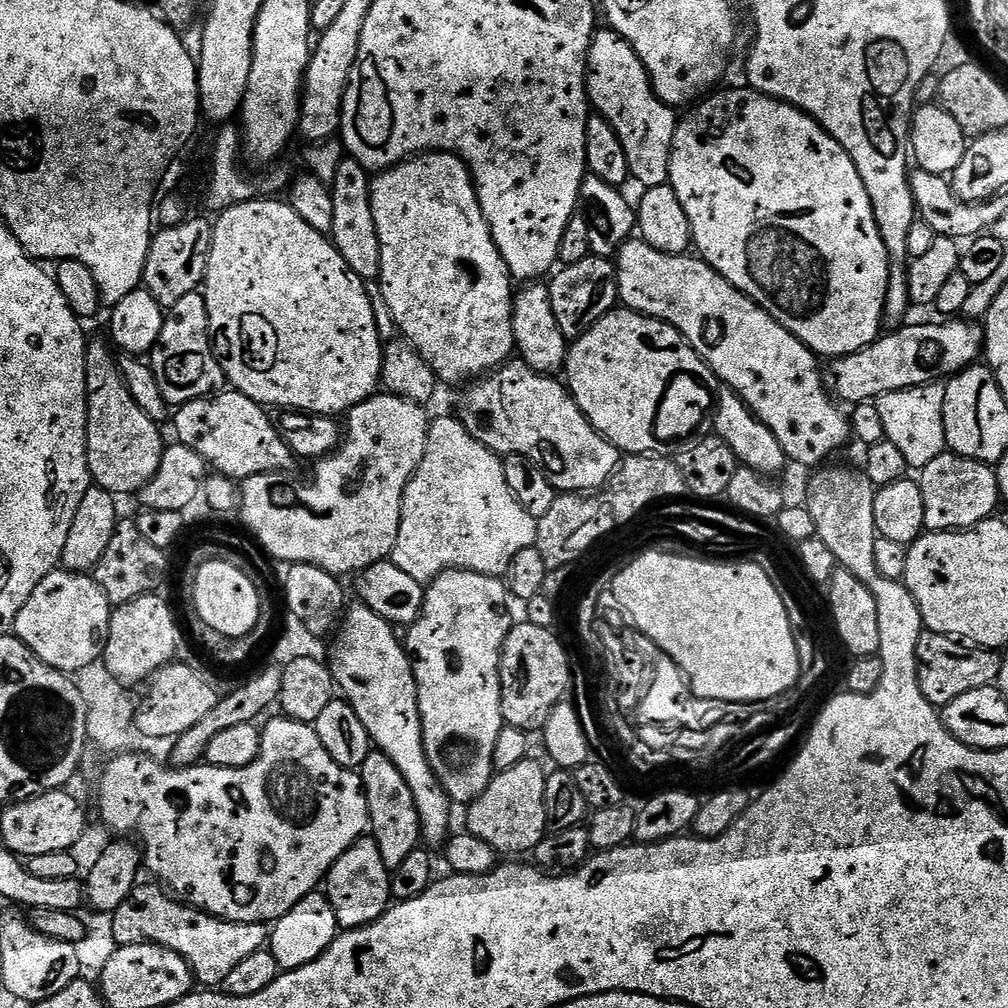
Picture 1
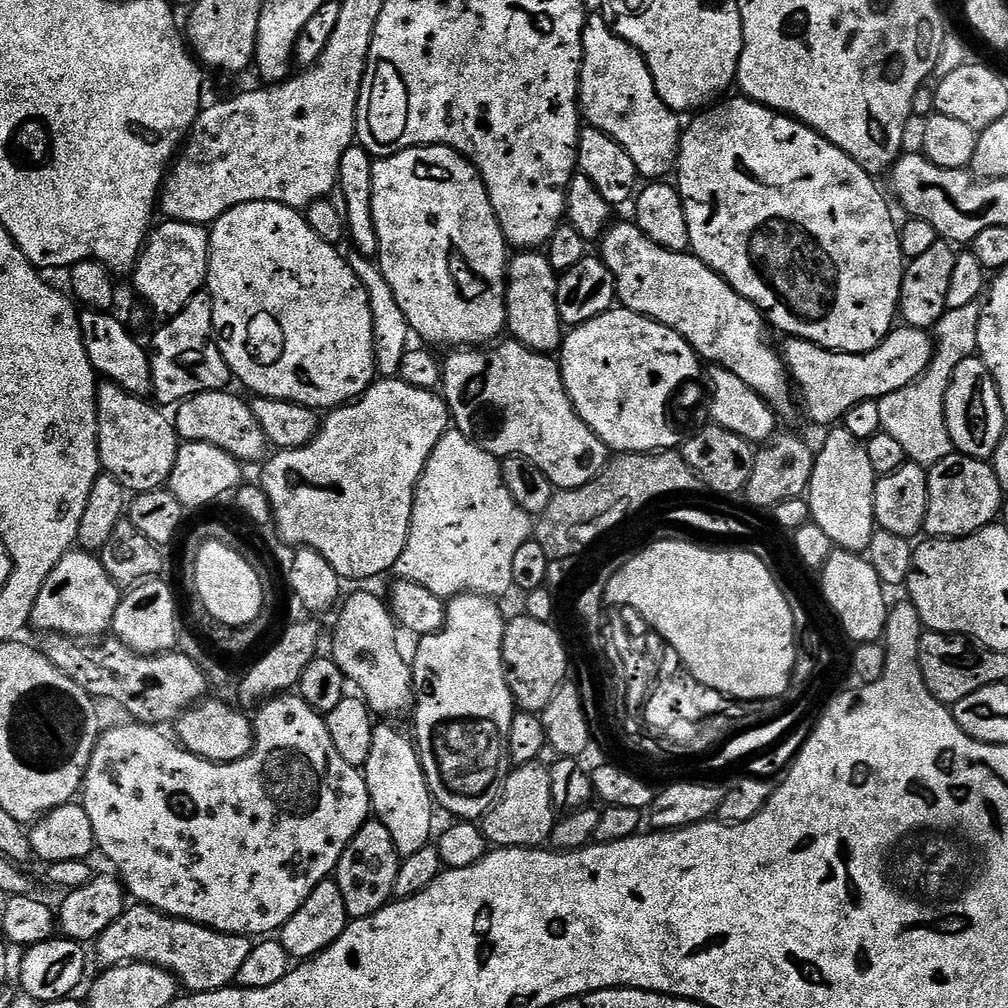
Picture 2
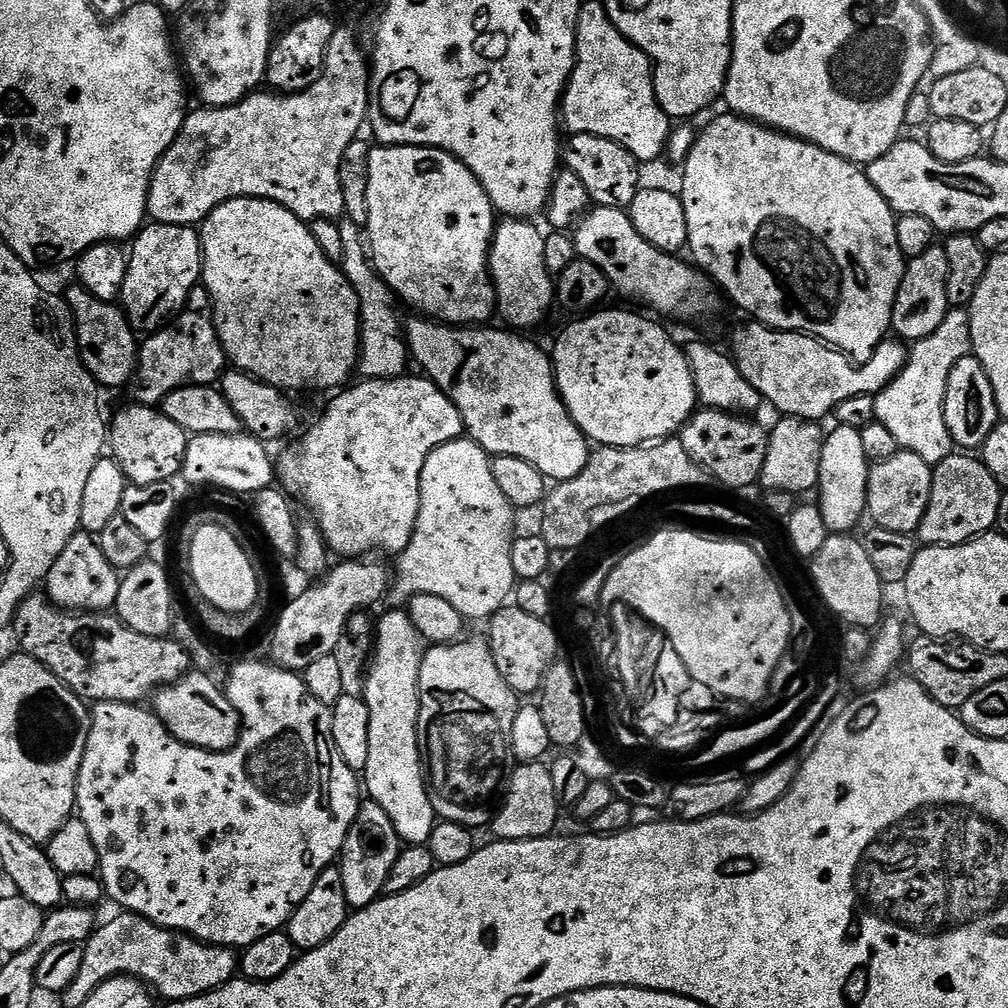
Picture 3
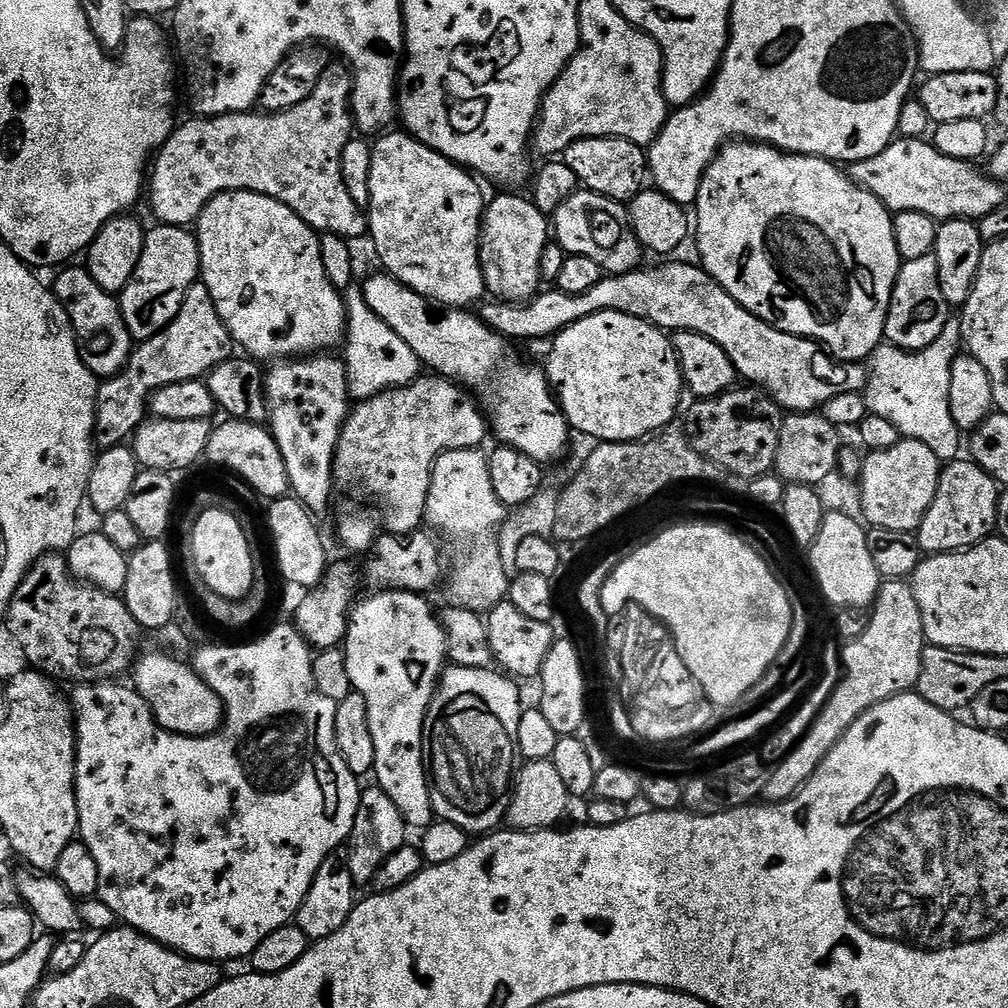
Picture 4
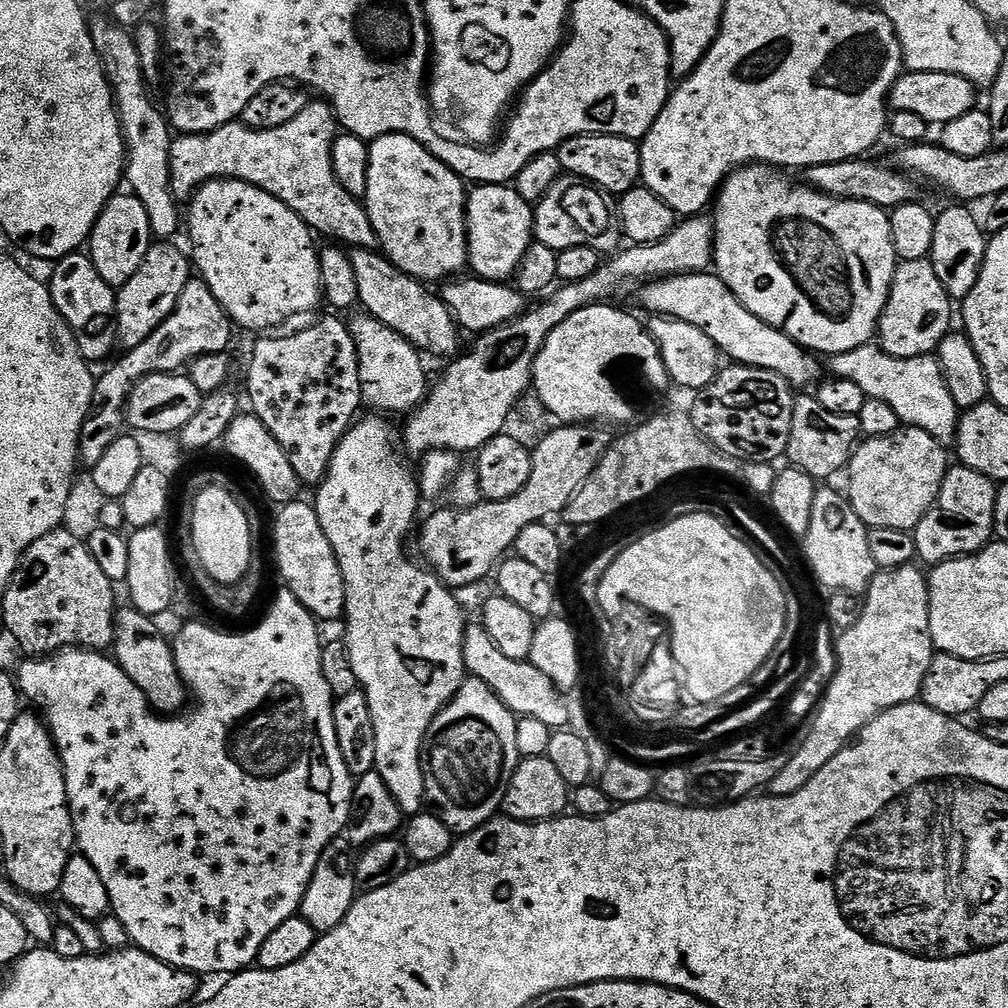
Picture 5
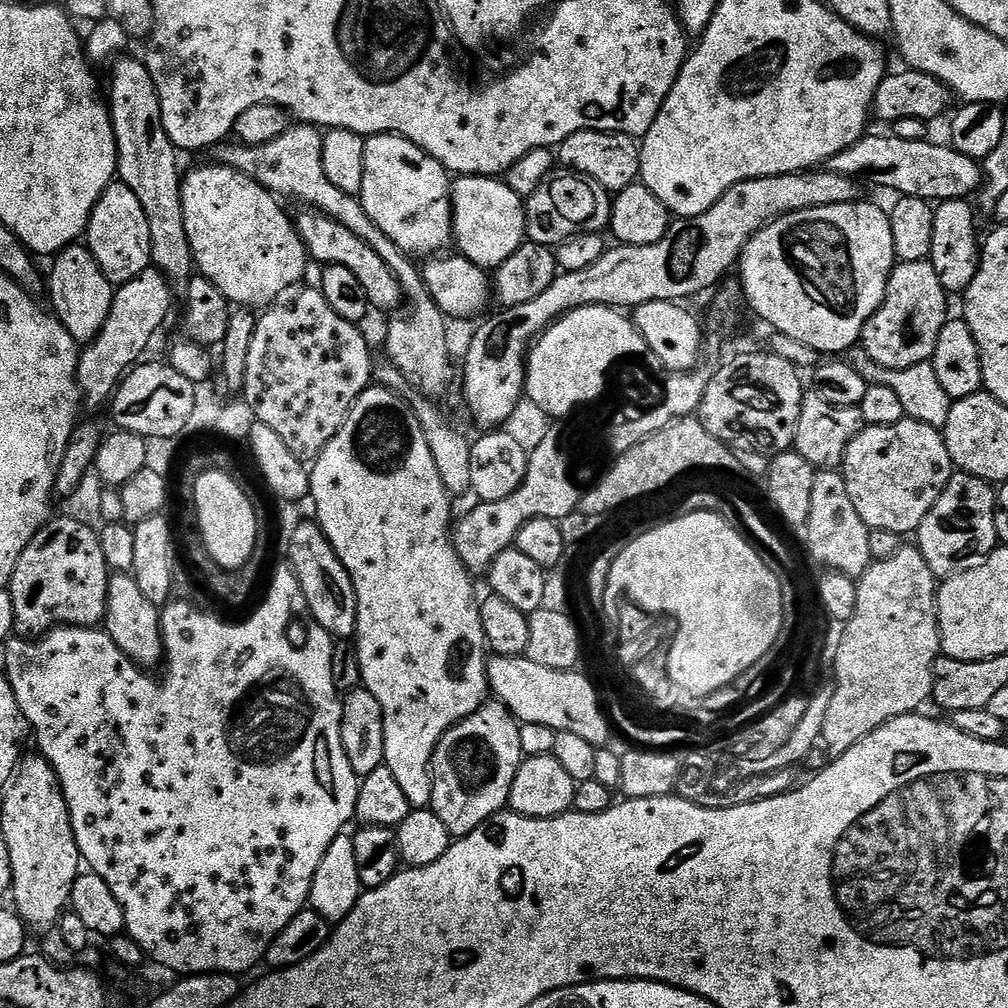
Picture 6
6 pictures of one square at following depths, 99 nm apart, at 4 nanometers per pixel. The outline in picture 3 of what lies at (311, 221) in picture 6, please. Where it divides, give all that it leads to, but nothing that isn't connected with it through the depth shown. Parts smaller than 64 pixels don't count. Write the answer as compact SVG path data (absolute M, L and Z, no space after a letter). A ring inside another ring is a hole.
M416 318L420 320L407 321L406 324L406 341L411 359L420 363L419 371L423 373L429 380L433 380L442 390L442 394L446 394L450 398L450 402L454 402L454 406L458 406L458 414L462 414L462 422L464 423L464 431L474 441L485 449L492 456L513 456L514 458L526 458L526 462L530 462L530 466L538 466L538 470L549 481L559 482L569 480L578 474L582 474L582 470L586 466L590 455L590 441L584 435L582 429L572 421L572 416L568 413L568 407L560 398L560 392L556 388L556 370L554 360L551 355L548 356L535 344L532 340L527 340L527 335L517 334L512 330L500 328L488 328L492 326L453 326L443 323L439 320L431 318Z

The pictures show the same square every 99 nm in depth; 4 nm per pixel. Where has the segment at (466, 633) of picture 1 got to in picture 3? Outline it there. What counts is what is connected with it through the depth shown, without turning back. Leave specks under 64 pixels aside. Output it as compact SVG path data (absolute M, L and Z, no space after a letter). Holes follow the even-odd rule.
M461 638L454 644L437 644L429 647L422 658L422 670L420 671L420 713L416 719L416 737L420 743L420 754L424 762L426 773L426 783L429 787L428 797L434 806L437 817L441 821L449 820L455 824L461 824L463 828L479 830L480 827L491 825L492 817L500 811L501 804L504 803L506 791L505 781L510 775L510 765L513 763L512 754L512 731L514 730L514 714L518 707L517 693L512 691L512 687L498 674L498 666L492 657L492 650L488 647L487 639L468 640Z

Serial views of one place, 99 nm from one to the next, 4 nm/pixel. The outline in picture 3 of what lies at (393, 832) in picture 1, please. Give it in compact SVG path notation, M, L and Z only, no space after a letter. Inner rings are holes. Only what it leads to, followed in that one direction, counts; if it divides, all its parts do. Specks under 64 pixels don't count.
M385 611L385 616L378 620L374 628L374 647L372 665L368 668L368 677L364 680L362 695L370 710L370 758L362 773L362 784L366 789L367 799L372 800L394 822L398 838L408 846L427 845L430 834L436 829L438 817L428 797L424 762L420 754L420 743L416 737L416 719L420 713L420 671L422 658L426 651L426 641L407 611Z

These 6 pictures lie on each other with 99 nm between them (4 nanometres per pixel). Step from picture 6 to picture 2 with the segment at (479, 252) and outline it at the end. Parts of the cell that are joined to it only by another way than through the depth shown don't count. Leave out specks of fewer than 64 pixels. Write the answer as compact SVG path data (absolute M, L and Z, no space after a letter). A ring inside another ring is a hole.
M520 250L511 257L506 281L507 331L511 339L530 350L552 354L561 347L566 335L558 314L558 274L550 266L547 255L540 250Z

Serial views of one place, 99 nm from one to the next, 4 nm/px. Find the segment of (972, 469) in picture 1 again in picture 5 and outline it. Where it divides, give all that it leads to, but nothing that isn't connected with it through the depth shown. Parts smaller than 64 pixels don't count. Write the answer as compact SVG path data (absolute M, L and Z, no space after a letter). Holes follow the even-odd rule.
M963 466L949 467L940 493L922 522L914 529L916 555L928 566L935 566L960 556L971 556L988 547L996 527L997 481Z

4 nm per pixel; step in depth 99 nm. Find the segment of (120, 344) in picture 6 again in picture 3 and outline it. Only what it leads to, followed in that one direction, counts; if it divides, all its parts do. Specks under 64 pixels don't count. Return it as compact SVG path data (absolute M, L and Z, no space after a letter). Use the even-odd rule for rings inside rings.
M145 223L131 241L126 282L122 282L119 299L133 332L159 332L187 304L188 296L201 283L203 270L202 236L195 227Z

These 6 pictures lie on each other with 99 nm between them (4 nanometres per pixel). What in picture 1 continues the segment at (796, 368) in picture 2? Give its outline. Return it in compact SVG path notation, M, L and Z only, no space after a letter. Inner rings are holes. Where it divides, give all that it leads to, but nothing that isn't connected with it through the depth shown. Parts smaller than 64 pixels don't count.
M952 318L947 322L940 323L944 324L912 324L909 328L900 328L897 332L890 333L889 336L881 335L873 344L867 344L854 354L833 359L831 361L832 380L830 376L830 384L834 392L834 387L836 387L835 395L845 405L855 406L861 404L863 400L875 400L876 397L890 394L894 390L906 390L907 388L917 388L923 384L934 384L955 376L964 368L971 368L982 356L983 327L979 323L967 324L964 318Z

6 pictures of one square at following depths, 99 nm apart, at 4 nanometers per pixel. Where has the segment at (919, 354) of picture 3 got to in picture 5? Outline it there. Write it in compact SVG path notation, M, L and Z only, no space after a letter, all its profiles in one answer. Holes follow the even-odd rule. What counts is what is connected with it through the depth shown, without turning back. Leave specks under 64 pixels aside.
M873 342L827 357L826 368L832 371L829 373L835 379L855 382L864 391L865 397L887 402L894 414L898 414L901 425L926 430L926 434L939 444L955 445L962 412L956 407L954 398L950 398L950 386L946 386L946 378L935 355L894 358L894 354L886 354L879 343Z

